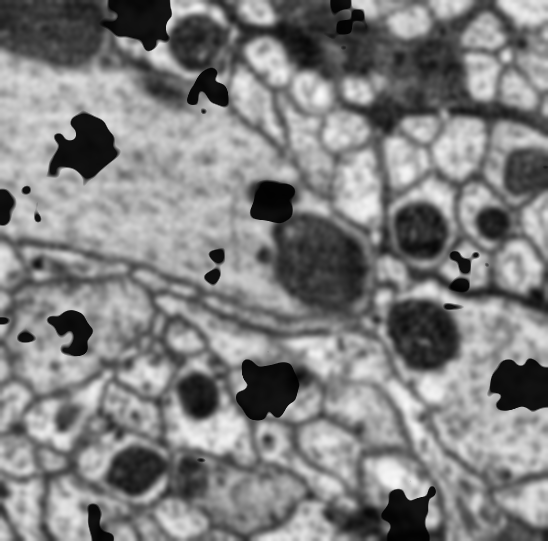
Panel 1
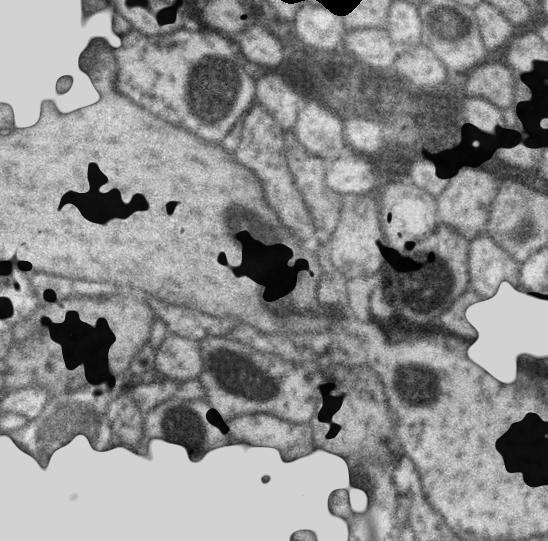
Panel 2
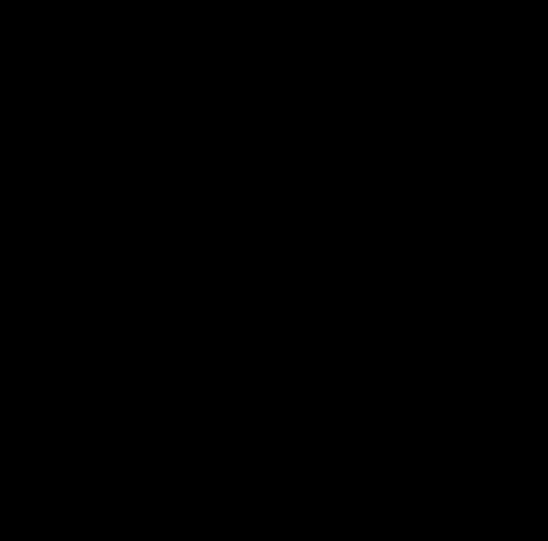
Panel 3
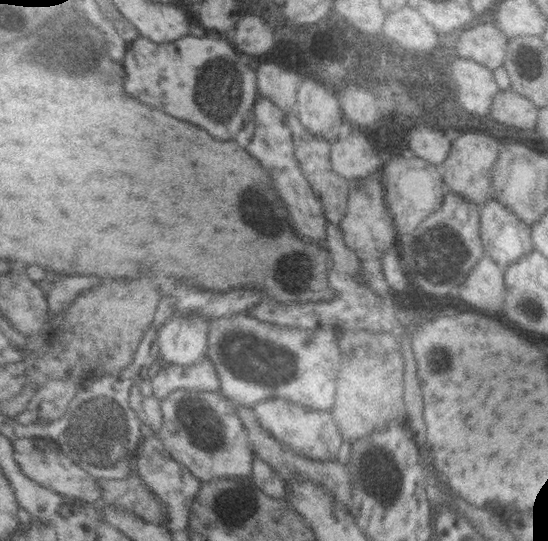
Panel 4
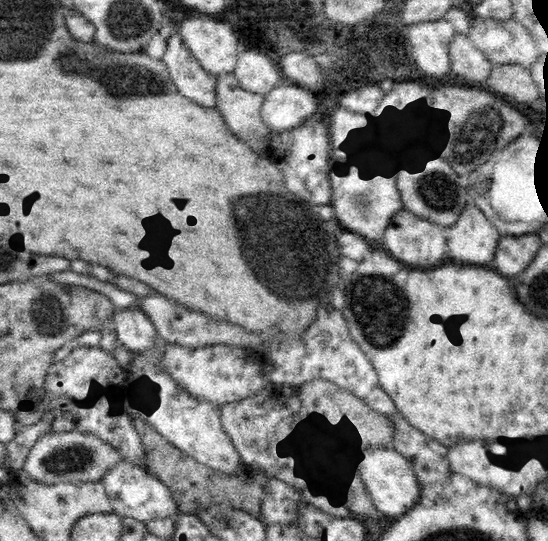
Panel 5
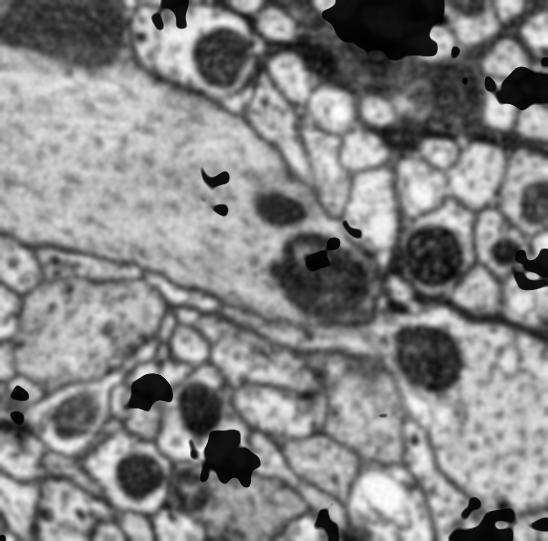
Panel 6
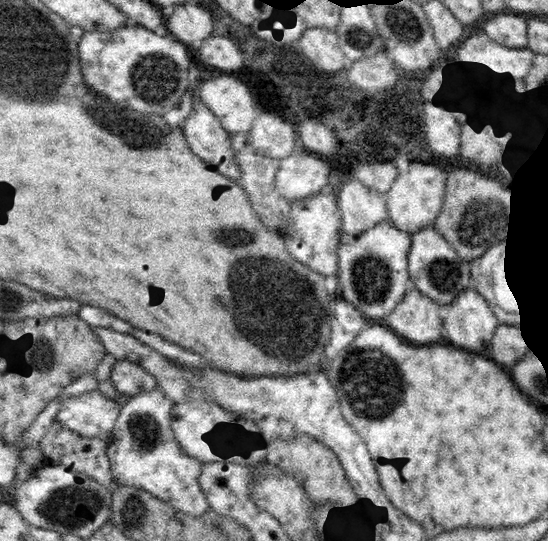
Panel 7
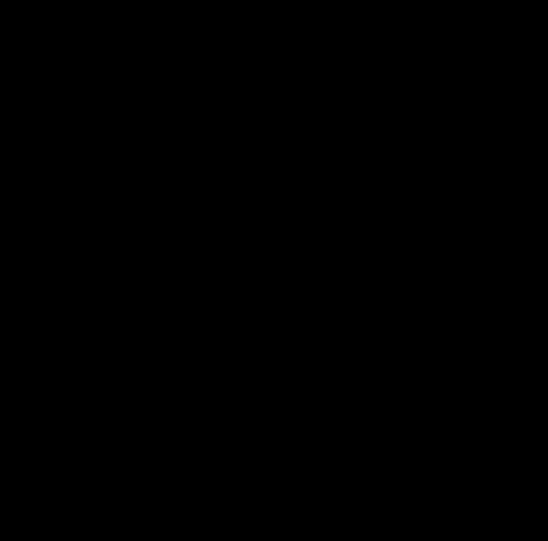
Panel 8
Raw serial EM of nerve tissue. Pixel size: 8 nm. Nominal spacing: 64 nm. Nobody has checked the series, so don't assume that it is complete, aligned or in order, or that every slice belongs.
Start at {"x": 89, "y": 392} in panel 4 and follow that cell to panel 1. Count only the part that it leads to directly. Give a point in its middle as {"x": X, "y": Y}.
{"x": 61, "y": 421}

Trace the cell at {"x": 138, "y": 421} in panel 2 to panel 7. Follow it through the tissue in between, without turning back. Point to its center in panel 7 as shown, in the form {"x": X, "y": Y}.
{"x": 64, "y": 447}

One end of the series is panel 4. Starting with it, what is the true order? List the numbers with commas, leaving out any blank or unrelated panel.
4, 2, 6, 1, 7, 5

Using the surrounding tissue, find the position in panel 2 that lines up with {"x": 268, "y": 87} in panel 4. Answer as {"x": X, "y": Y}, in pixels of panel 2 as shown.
{"x": 269, "y": 99}

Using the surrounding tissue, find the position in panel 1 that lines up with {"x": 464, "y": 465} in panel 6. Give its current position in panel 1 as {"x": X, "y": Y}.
{"x": 466, "y": 438}

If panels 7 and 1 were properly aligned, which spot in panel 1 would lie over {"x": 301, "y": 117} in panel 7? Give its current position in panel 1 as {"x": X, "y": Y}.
{"x": 340, "y": 72}

